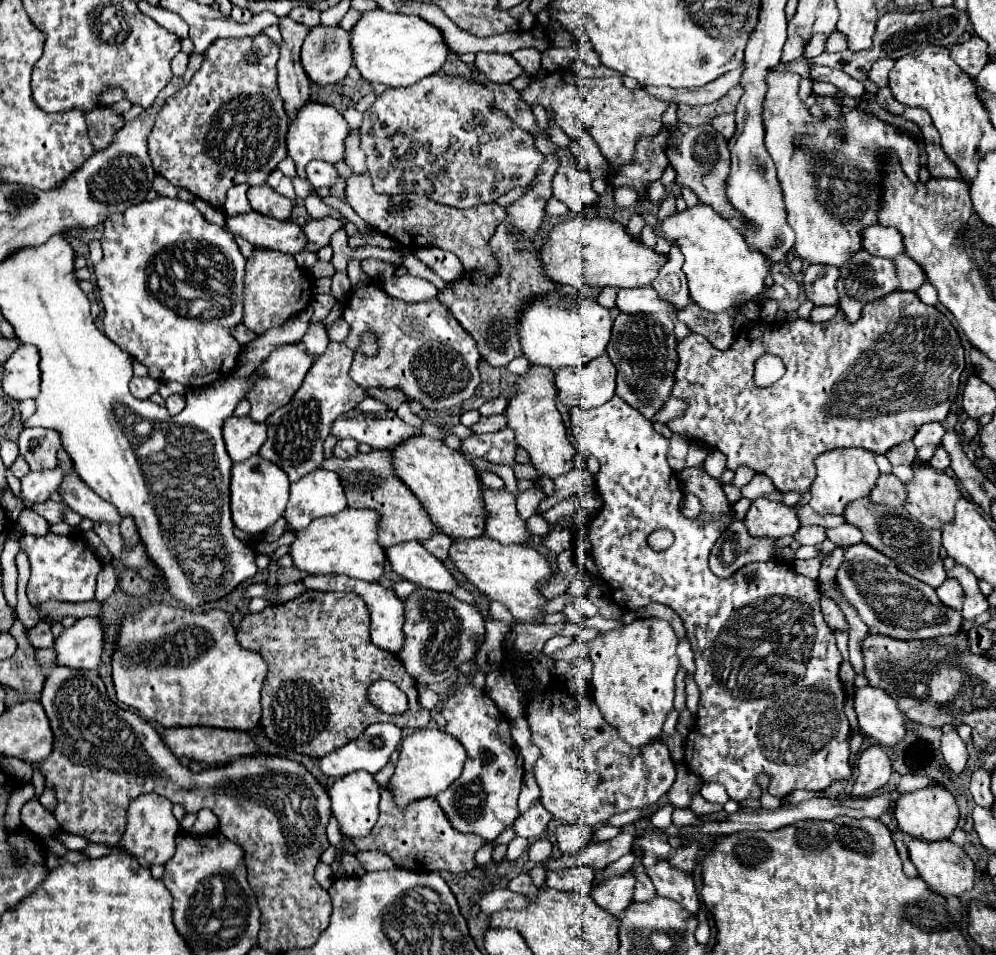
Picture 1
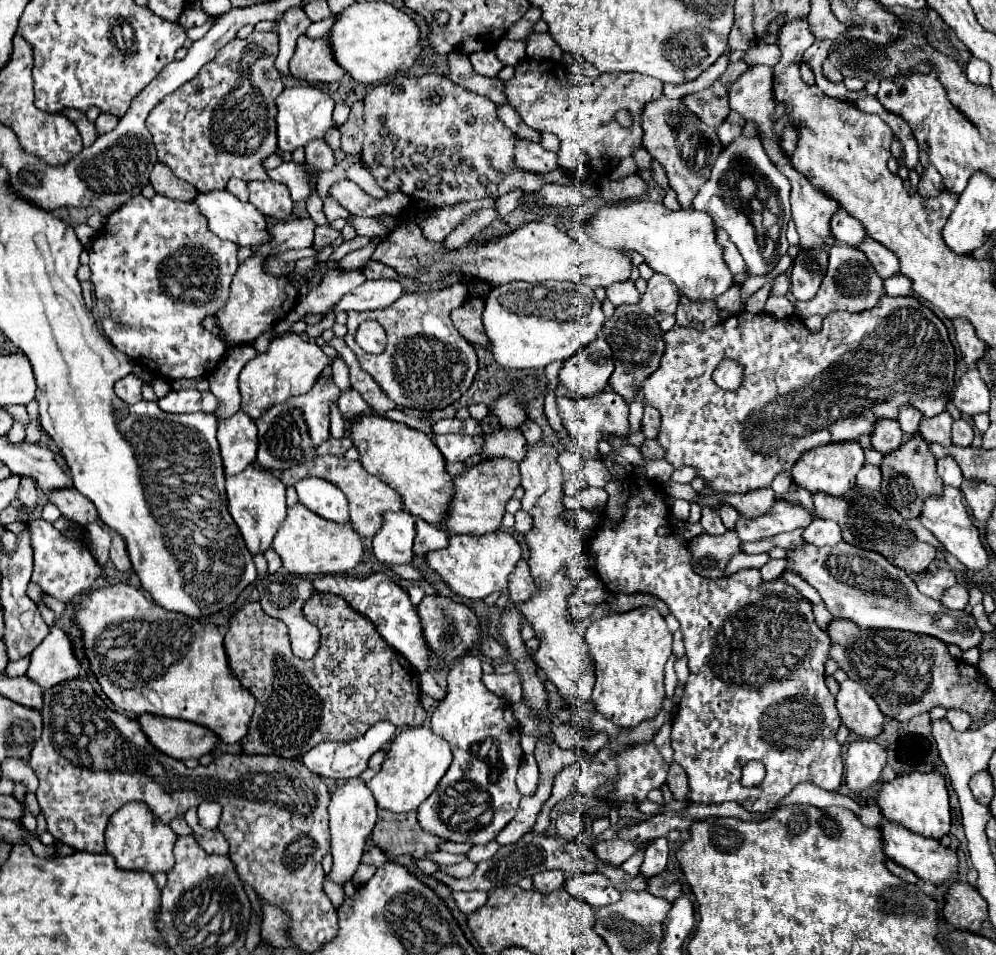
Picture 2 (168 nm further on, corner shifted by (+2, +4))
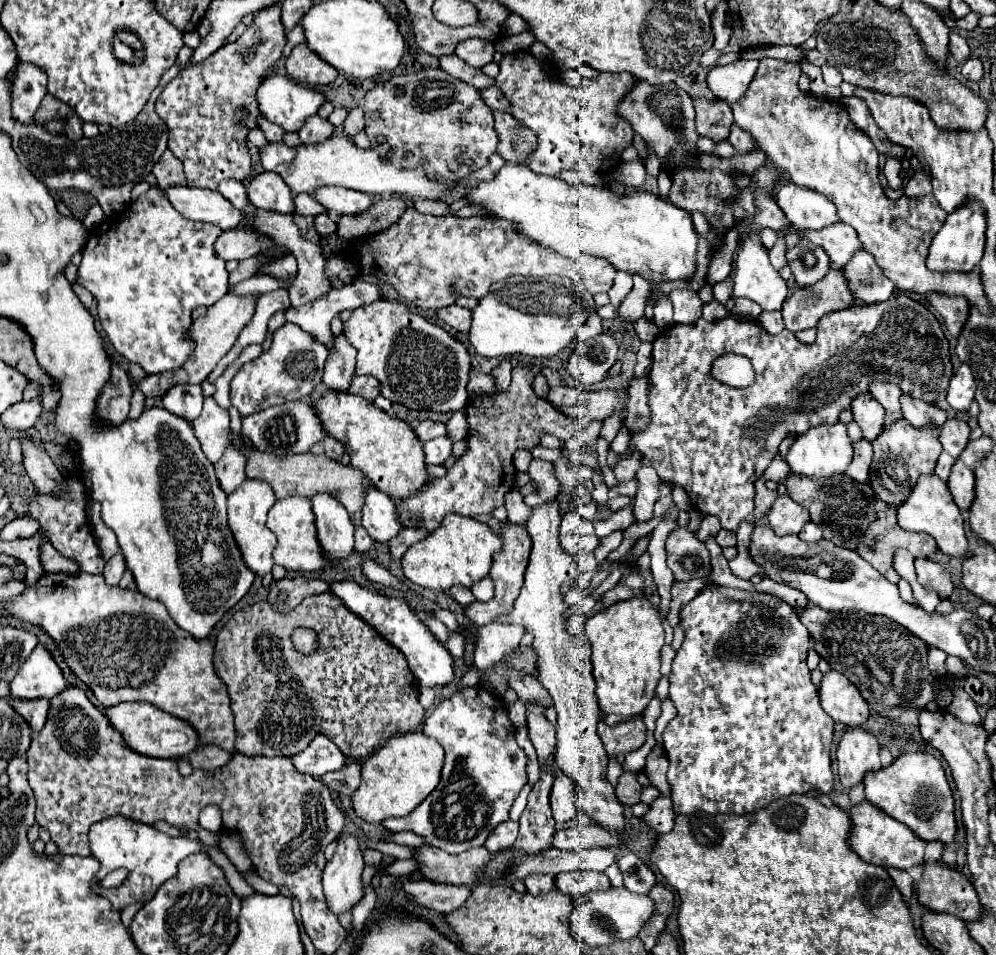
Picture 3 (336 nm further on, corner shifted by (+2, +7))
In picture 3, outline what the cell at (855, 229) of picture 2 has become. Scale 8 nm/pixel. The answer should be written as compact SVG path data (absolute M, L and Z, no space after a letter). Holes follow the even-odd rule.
M786 183L776 195L778 207L786 213L790 221L790 233L785 236L787 248L799 242L799 235L806 229L822 229L838 221L836 207L818 191L798 187L796 183Z

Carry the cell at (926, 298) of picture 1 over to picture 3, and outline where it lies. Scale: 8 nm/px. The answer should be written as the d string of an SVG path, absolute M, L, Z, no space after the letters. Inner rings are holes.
M864 249L856 251L850 263L842 265L842 275L846 275L846 281L850 283L850 293L854 295L856 305L886 301L894 291L894 283Z

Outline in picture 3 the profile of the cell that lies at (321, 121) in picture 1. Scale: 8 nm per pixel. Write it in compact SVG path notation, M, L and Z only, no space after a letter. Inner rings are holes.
M270 75L258 87L260 113L284 131L298 131L306 117L316 115L326 97L284 75Z

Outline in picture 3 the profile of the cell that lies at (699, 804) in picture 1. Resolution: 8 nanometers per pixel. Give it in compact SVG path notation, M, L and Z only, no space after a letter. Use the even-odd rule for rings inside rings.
M654 745L654 749L650 751L650 755L646 757L646 765L644 765L644 773L650 779L650 783L662 793L662 795L670 795L670 785L666 781L666 771L668 771L668 759L666 759L666 751L660 745Z

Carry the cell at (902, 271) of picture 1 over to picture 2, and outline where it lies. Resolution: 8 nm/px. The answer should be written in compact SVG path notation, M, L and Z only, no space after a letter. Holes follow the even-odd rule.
M868 238L860 250L866 252L868 260L874 264L876 272L882 278L890 278L890 274L900 274L898 272L898 258L894 258L894 254L890 250L886 250L886 246L882 246L880 242L874 242L874 238Z

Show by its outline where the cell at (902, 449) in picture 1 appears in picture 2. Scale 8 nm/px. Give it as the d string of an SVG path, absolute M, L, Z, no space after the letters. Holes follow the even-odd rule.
M880 420L872 432L872 446L882 454L890 454L902 446L902 430L894 420Z

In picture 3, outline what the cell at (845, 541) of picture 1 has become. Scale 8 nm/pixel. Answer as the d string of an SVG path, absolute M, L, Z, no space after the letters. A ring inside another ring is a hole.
M806 523L806 527L802 527L798 537L806 543L816 543L822 539L822 527L818 527L816 523Z

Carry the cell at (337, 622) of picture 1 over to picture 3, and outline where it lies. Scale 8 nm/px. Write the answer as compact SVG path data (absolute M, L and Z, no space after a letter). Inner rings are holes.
M326 591L320 595L310 595L306 597L300 607L294 607L290 613L278 613L270 607L268 601L260 601L248 609L242 609L238 613L232 615L232 619L228 619L224 623L224 627L220 629L218 637L216 637L216 647L214 647L214 669L218 673L218 677L226 683L228 687L228 695L230 695L230 707L234 713L234 725L236 725L236 751L240 751L242 755L254 757L254 755L264 755L264 757L292 757L296 753L300 753L302 749L308 747L308 743L316 737L316 735L326 735L332 743L336 743L336 747L340 747L340 751L344 751L348 757L352 759L360 759L370 755L372 751L376 751L382 743L386 743L390 737L396 735L404 735L408 731L416 731L416 727L424 721L424 707L418 703L418 681L414 679L412 671L408 669L408 663L404 659L404 655L392 647L386 639L382 639L366 621L362 621L358 615L354 615L350 609L346 609L346 605L342 603L342 599L338 599L338 595ZM296 627L306 627L312 629L318 637L318 647L314 653L310 655L302 655L294 649L292 643L292 633Z

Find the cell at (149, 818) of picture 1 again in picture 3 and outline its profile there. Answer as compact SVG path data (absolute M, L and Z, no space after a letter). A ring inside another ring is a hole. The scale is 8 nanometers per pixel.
M110 817L110 819L102 819L98 823L94 823L94 827L90 827L90 849L92 849L92 857L100 861L100 871L98 877L94 877L92 883L92 891L106 897L112 903L114 911L122 911L132 903L146 903L152 899L152 895L156 893L156 889L168 881L170 877L176 875L178 871L178 861L182 861L184 857L196 853L196 851L204 851L212 857L212 861L224 869L224 875L232 887L232 891L238 897L246 897L250 893L254 893L254 889L242 879L242 875L238 873L238 869L230 863L230 859L216 847L208 847L204 843L200 843L200 839L186 839L186 837L168 837L164 833L160 833L158 829L154 829L152 825L144 825L144 823L130 823L130 819L122 819L122 817ZM124 867L128 869L128 877L120 887L120 893L108 893L108 889L100 887L100 881L114 869Z

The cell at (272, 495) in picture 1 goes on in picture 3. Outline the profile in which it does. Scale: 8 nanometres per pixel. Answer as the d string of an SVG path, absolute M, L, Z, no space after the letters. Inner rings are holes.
M246 479L232 495L228 495L228 527L234 535L234 541L238 543L238 549L242 553L246 567L250 567L250 571L254 571L260 577L270 573L274 565L272 551L276 547L276 539L274 539L274 533L266 527L266 515L274 505L274 501L276 497L272 487L256 479Z

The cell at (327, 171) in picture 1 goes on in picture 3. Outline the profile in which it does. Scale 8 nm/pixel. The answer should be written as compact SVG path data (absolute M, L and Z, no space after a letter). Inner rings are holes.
M312 115L310 119L306 119L302 131L298 131L302 143L322 143L322 139L326 141L332 133L334 125L328 119L322 119L320 115Z

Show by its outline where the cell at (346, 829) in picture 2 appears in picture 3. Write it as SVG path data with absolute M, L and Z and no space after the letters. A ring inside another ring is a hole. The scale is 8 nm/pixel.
M344 833L338 839L338 849L334 859L326 863L324 869L324 895L326 905L334 915L342 915L354 909L354 905L362 899L362 851L354 835Z

